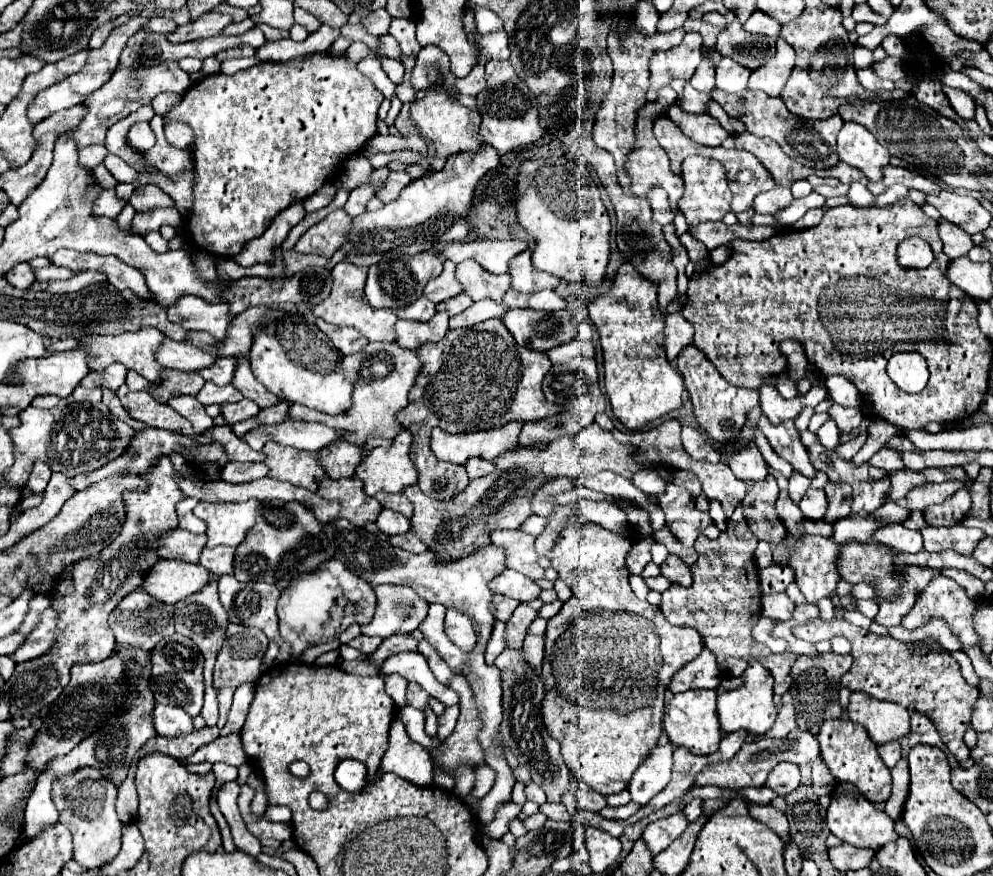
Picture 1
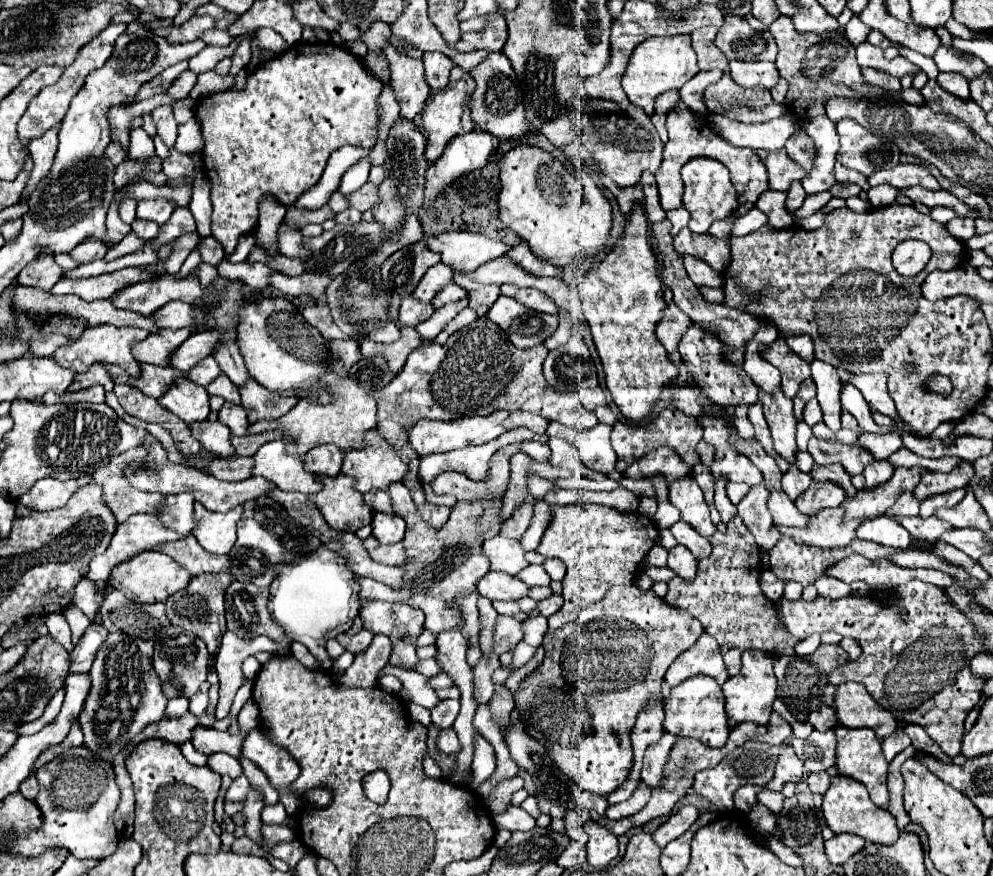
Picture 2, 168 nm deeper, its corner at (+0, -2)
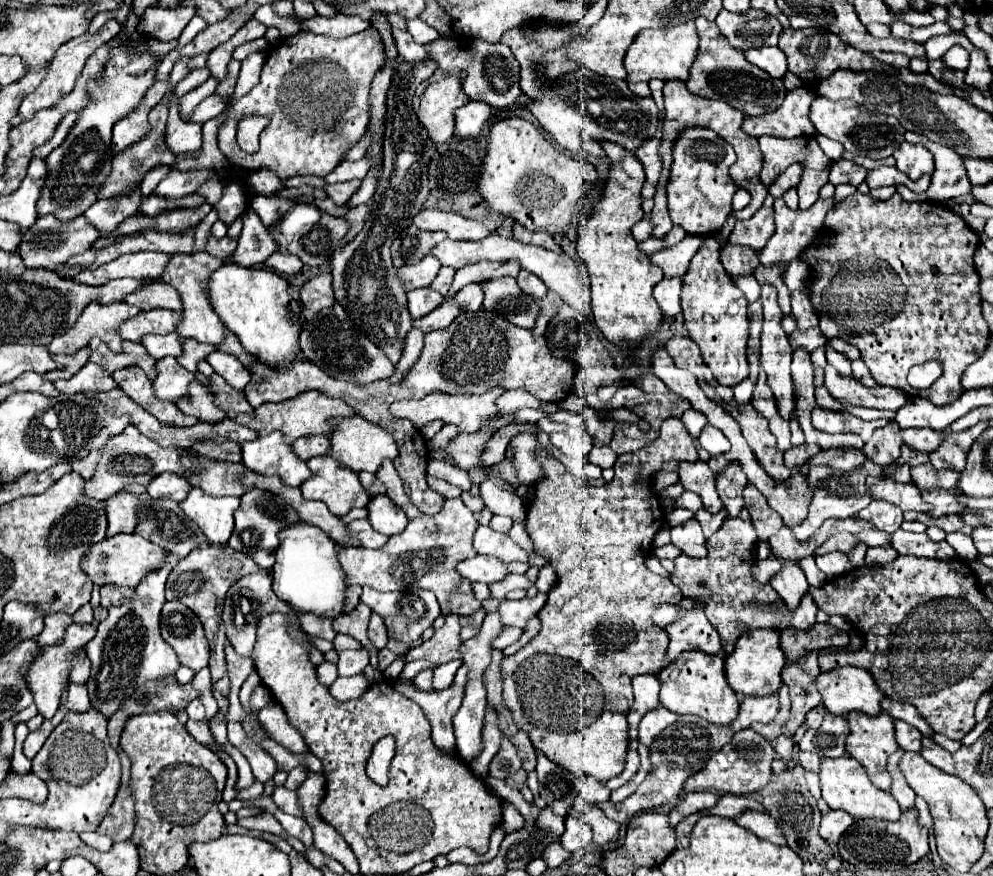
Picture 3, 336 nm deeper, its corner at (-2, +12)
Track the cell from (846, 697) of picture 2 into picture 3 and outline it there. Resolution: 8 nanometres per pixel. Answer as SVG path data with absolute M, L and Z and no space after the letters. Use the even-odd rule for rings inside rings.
M857 666L833 668L817 676L817 690L823 698L823 706L837 716L845 716L853 710L865 714L881 712L881 690L875 686L873 676Z

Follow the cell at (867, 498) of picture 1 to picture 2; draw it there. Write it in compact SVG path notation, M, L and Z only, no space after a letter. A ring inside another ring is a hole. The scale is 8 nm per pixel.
M873 460L873 464L869 464L869 468L865 468L861 476L853 476L853 486L859 492L871 490L887 482L891 476L893 476L893 466L887 460Z

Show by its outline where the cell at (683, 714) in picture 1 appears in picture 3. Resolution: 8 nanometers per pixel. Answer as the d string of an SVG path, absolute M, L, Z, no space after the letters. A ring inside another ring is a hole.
M687 650L667 664L657 680L661 684L661 704L675 714L695 714L715 724L731 724L739 712L739 698L725 678L725 660L719 654Z

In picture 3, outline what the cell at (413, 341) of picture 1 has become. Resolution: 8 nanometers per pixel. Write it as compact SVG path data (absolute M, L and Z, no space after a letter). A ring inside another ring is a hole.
M479 260L475 264L467 264L465 268L459 268L453 280L453 286L447 294L447 298L451 298L463 284L471 284L471 282L483 282L483 280L493 280L493 278L501 278L501 276L517 276L521 270L519 262L511 260L511 262L489 262L489 260Z

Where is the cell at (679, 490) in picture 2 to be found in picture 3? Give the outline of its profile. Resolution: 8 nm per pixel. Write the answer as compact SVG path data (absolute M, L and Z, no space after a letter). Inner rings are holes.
M681 462L679 464L679 480L685 486L685 490L697 492L703 500L703 508L711 514L719 512L723 508L723 502L719 500L717 488L715 488L715 474L711 474L711 468L707 462Z

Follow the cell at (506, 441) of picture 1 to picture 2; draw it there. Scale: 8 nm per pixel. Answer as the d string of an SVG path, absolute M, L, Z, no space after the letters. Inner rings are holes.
M499 410L489 416L471 416L471 418L461 418L461 420L451 420L451 422L419 420L409 432L409 442L421 458L427 454L435 454L435 452L449 452L455 448L465 448L469 444L481 446L481 444L487 444L507 432L507 428L503 428L503 420L507 420L507 418L509 418L509 412Z

